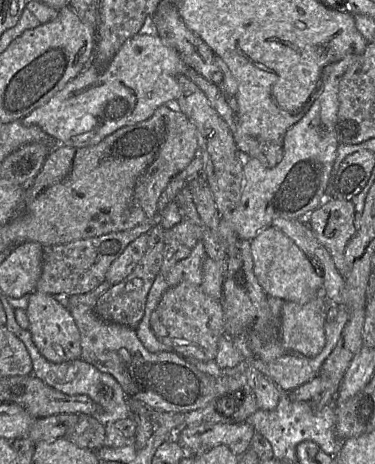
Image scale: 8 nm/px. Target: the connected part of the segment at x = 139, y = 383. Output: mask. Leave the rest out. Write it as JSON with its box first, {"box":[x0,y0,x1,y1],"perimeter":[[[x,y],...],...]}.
{"box":[70,305,245,412],"perimeter":[[[79,305],[70,308],[80,333],[81,359],[98,370],[112,375],[121,385],[129,399],[136,399],[153,410],[187,412],[206,407],[210,401],[217,401],[229,392],[234,404],[243,398],[245,380],[241,374],[211,376],[197,369],[173,350],[153,353],[148,351],[137,336],[135,329],[102,320],[94,307]]]}

